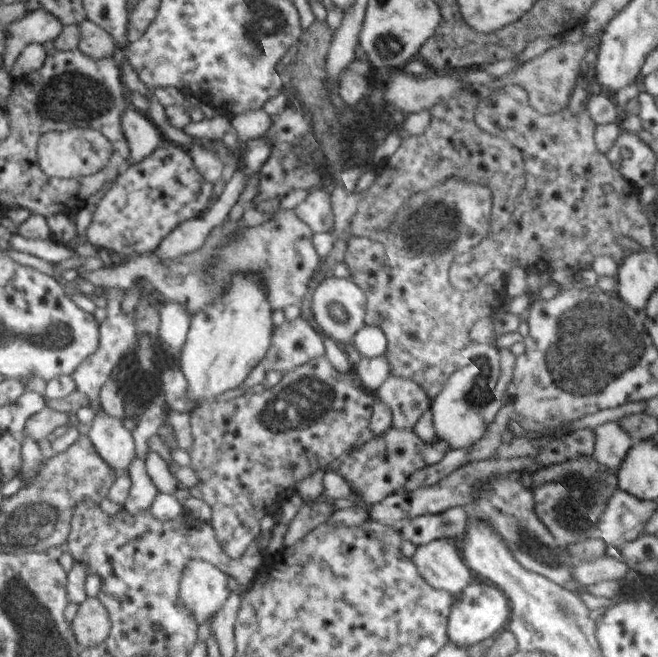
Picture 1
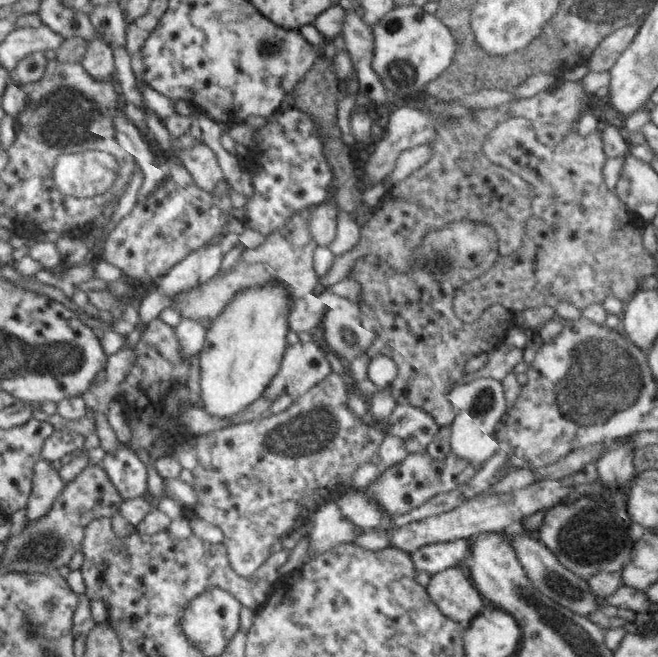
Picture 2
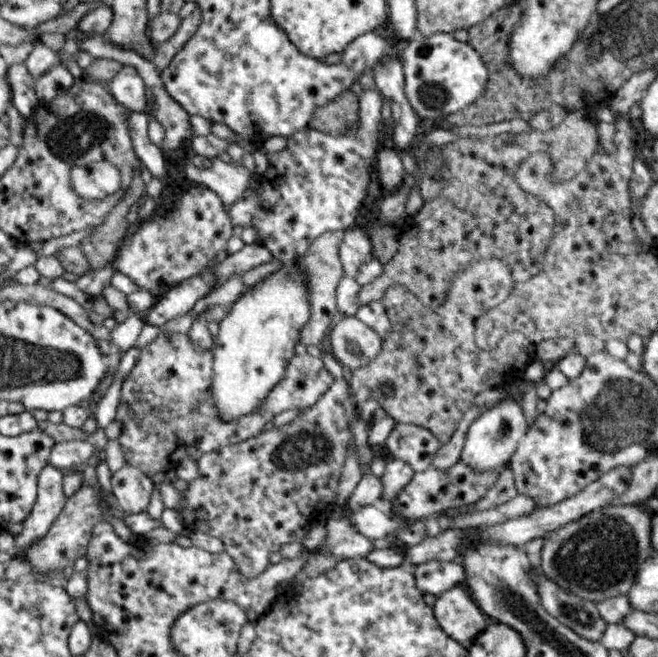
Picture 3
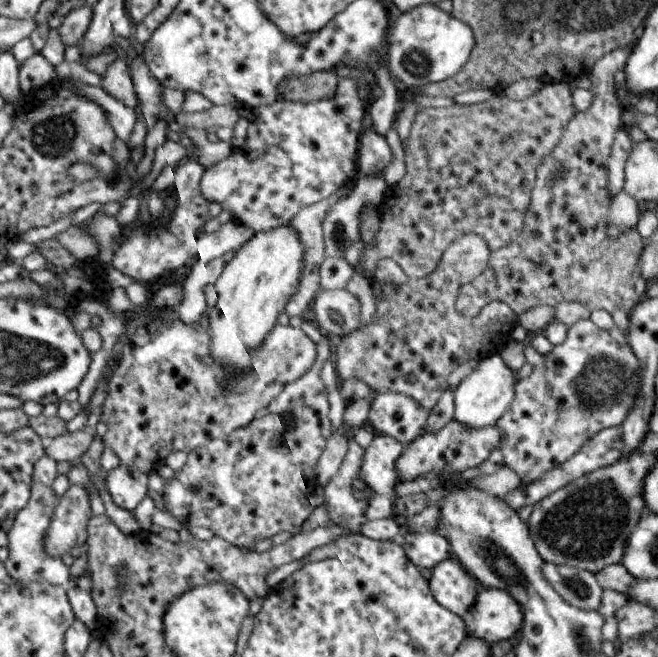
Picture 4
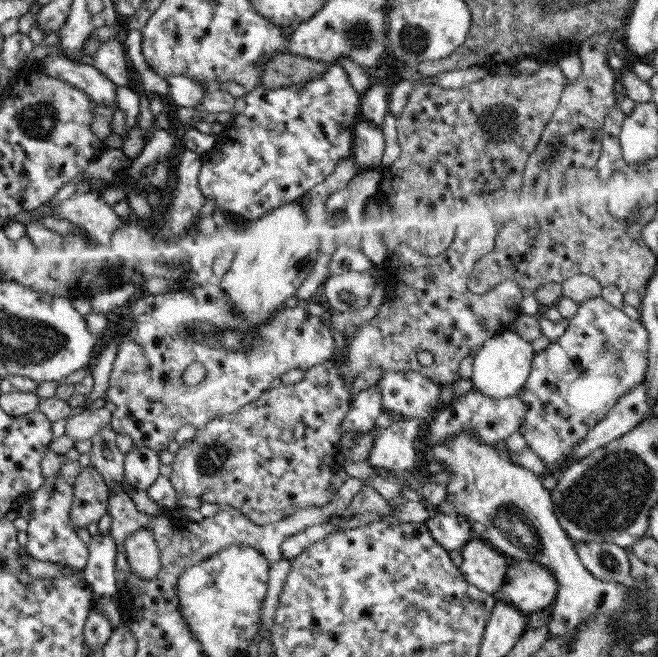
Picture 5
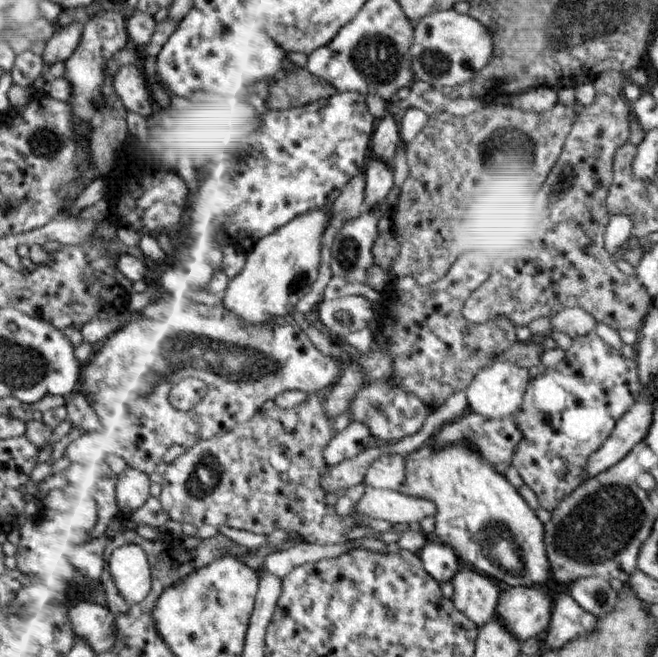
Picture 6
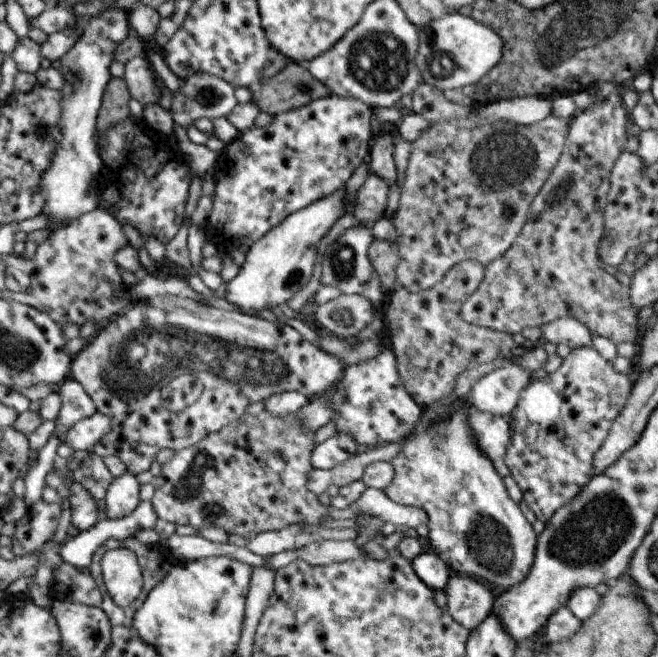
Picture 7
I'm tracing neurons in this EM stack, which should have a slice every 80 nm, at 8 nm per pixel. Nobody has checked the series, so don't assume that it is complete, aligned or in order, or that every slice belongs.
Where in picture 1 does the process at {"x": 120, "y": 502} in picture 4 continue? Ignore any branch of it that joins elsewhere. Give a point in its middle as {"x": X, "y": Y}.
{"x": 113, "y": 439}

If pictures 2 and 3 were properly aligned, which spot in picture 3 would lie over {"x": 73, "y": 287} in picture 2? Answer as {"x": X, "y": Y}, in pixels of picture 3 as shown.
{"x": 79, "y": 296}

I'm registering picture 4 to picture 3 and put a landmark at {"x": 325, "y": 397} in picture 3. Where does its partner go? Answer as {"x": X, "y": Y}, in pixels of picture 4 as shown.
{"x": 311, "y": 369}

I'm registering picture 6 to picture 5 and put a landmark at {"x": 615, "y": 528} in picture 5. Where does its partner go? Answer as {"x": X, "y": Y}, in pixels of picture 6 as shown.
{"x": 604, "y": 560}

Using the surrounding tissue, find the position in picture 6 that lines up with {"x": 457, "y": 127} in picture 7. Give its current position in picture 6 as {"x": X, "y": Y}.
{"x": 460, "y": 123}

